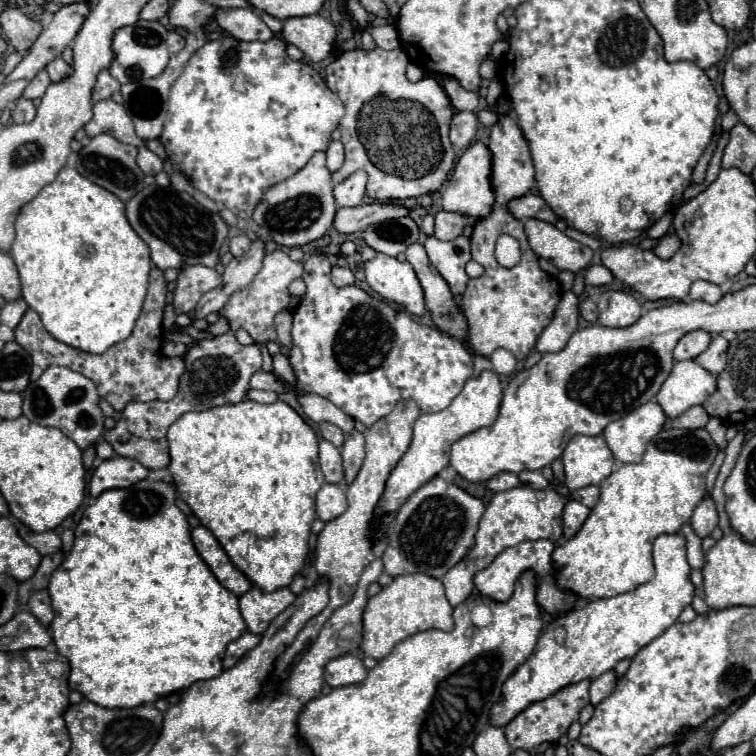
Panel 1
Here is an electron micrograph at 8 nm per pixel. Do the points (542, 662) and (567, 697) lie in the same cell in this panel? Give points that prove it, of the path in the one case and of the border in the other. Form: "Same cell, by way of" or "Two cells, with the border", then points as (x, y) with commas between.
Two cells, with the border (537, 702), (550, 698), (552, 694), (556, 694), (556, 692), (566, 688), (566, 686), (577, 684), (585, 679), (589, 680)

